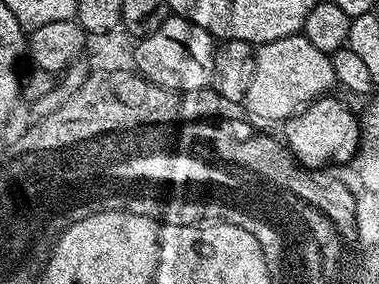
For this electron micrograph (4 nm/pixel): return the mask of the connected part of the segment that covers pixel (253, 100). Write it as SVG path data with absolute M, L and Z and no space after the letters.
M300 33L255 47L253 82L242 103L249 109L251 117L261 117L272 125L279 125L298 115L316 99L334 92L336 87L335 66L330 54L316 49Z

